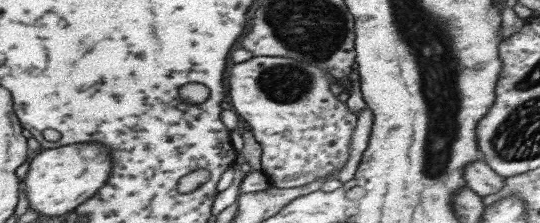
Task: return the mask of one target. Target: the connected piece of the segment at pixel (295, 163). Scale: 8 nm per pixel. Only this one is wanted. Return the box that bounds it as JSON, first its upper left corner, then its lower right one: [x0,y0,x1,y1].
[226,56,356,189]

